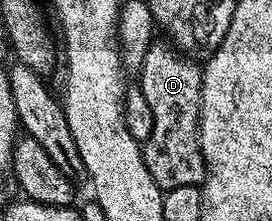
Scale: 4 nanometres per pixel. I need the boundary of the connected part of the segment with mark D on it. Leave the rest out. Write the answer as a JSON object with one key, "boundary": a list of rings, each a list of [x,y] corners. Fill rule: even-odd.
{"boundary":[[[156,40],[138,62],[139,81],[137,87],[145,95],[149,103],[149,111],[153,111],[153,132],[147,141],[142,142],[143,158],[149,167],[149,175],[153,175],[153,183],[164,191],[173,187],[202,186],[207,177],[207,164],[199,146],[199,104],[201,103],[201,87],[203,86],[203,70],[198,60],[179,52],[166,40]]]}

